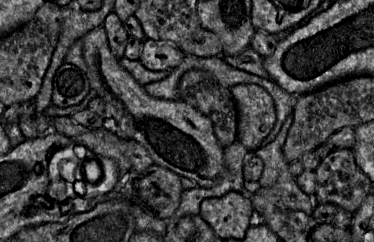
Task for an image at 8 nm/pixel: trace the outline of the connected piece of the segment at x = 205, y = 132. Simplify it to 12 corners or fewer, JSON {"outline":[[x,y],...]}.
{"outline":[[83,38],[111,130],[154,164],[210,188],[224,172],[210,118],[150,96],[109,48]]}

